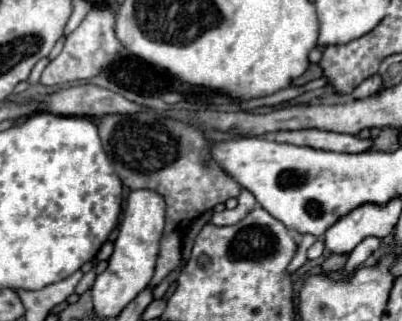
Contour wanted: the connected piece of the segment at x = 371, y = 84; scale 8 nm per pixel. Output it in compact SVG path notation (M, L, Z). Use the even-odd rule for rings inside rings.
M376 74L376 76L370 76L370 78L366 78L366 80L350 94L350 98L354 98L354 100L368 98L368 96L376 94L376 92L380 90L380 86L382 86L382 78L380 78L378 74Z

